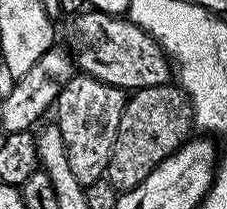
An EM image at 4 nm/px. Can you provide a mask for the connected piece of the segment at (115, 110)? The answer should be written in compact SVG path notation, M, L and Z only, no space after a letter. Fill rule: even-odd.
M80 72L74 73L63 92L59 92L55 103L55 124L63 136L71 172L81 186L90 186L105 177L105 169L115 148L115 132L119 132L119 120L123 120L126 101L126 91Z

